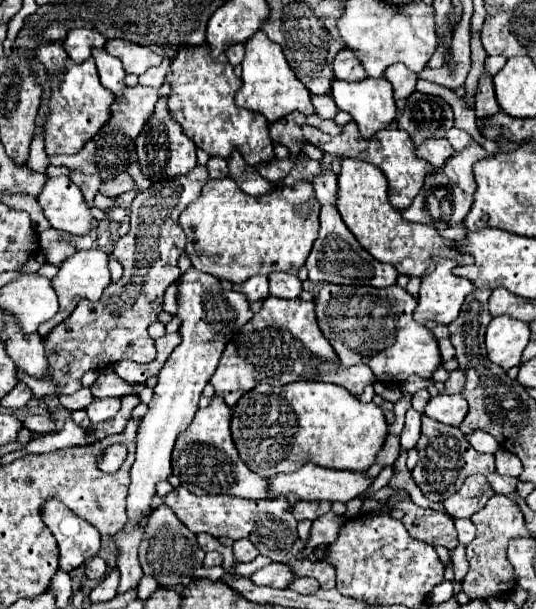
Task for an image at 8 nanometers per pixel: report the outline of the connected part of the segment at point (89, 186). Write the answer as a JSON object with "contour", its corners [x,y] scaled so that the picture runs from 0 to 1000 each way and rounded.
{"contour":[[[131,281],[131,294],[149,307],[149,314],[157,317],[157,327],[164,333],[164,340],[172,340],[172,330],[175,330],[175,320],[183,317],[187,310],[187,291],[183,287],[153,287],[149,281]]]}

